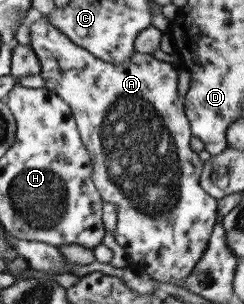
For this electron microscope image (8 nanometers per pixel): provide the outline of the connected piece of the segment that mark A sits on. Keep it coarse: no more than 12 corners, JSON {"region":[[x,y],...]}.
{"region":[[30,26],[129,266],[182,286],[218,201],[178,70]]}

